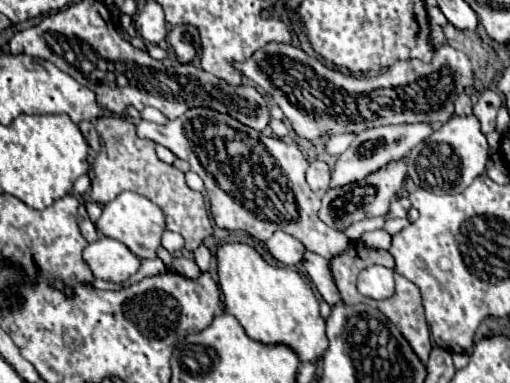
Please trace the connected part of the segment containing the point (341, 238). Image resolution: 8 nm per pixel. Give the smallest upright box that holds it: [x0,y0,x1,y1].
[135,107,351,259]

